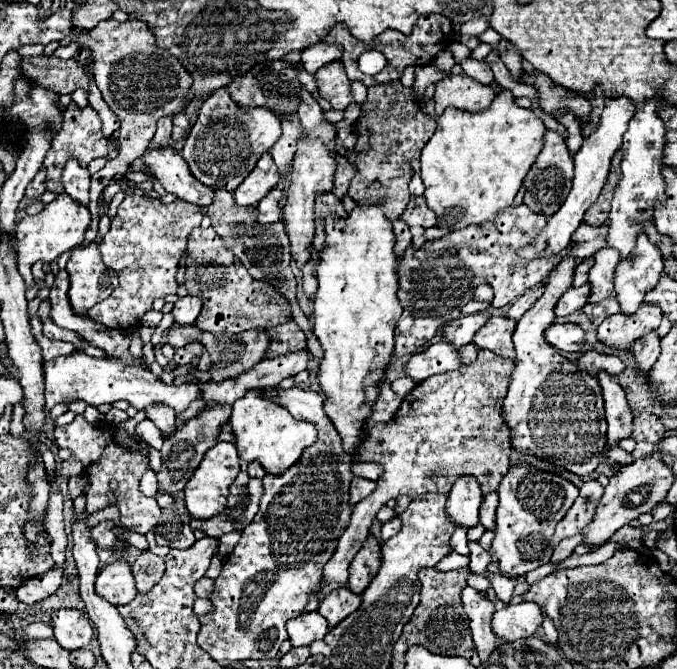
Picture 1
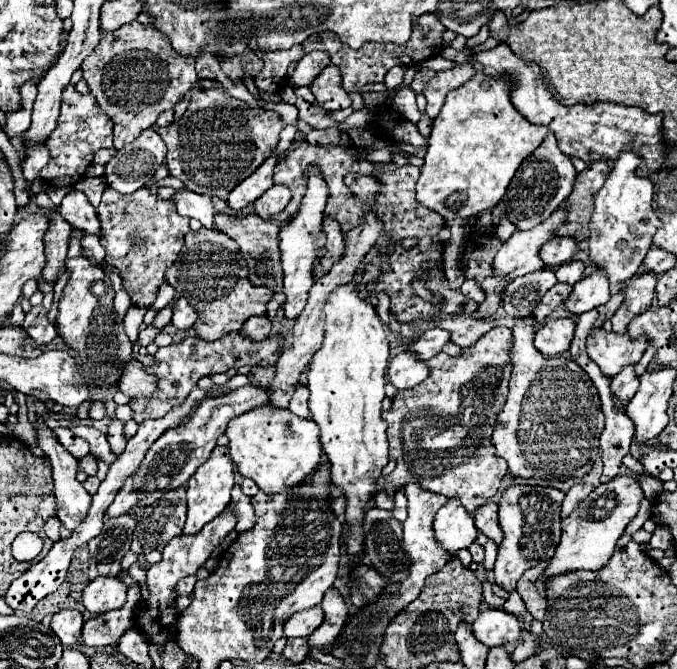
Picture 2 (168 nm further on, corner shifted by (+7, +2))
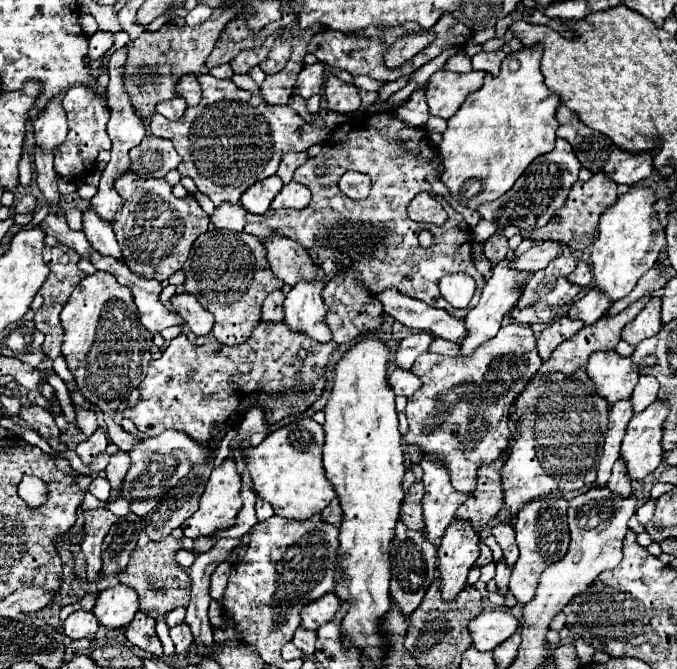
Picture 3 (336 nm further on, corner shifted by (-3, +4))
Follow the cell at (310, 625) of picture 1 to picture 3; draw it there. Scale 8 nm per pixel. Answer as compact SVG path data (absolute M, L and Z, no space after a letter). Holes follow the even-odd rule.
M326 593L324 597L312 601L300 613L302 615L302 629L316 631L318 627L322 627L326 621L330 621L334 617L338 607L340 607L340 599L334 593Z

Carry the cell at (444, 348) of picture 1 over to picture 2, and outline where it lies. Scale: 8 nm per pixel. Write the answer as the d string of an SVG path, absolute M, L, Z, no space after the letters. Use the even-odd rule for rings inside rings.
M398 353L388 365L388 383L398 389L412 389L428 377L428 367L424 361L416 359L412 353Z

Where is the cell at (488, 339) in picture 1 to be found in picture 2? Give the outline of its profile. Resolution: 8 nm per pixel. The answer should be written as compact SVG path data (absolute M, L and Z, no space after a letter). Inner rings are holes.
M434 315L430 321L434 321L436 327L450 331L450 341L460 347L472 347L496 325L494 319L482 321L472 315Z

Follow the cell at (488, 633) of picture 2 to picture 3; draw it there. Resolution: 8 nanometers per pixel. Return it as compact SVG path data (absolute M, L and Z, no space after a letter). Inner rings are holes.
M498 607L480 613L470 621L468 629L478 651L492 651L518 631L518 619L510 611Z

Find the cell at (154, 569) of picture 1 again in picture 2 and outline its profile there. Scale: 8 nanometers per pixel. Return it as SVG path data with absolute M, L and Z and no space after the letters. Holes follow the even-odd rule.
M130 587L128 589L128 601L126 607L120 611L110 611L100 617L92 617L90 621L84 623L84 633L79 639L80 645L86 647L106 647L106 645L116 645L120 635L132 627L132 607L140 599L140 587Z

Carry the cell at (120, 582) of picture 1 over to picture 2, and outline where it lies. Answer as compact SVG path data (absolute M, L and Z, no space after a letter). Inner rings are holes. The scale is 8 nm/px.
M98 577L82 591L82 603L92 615L102 615L112 609L122 609L128 587L116 577Z

